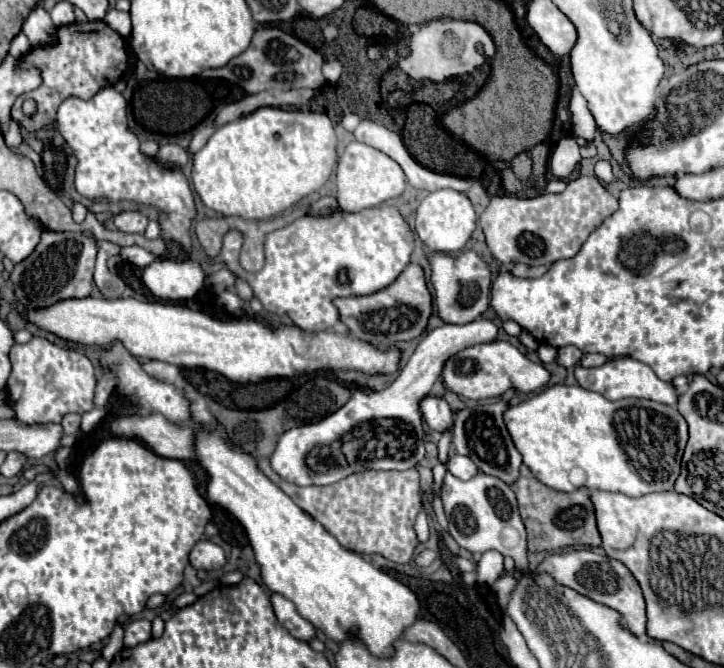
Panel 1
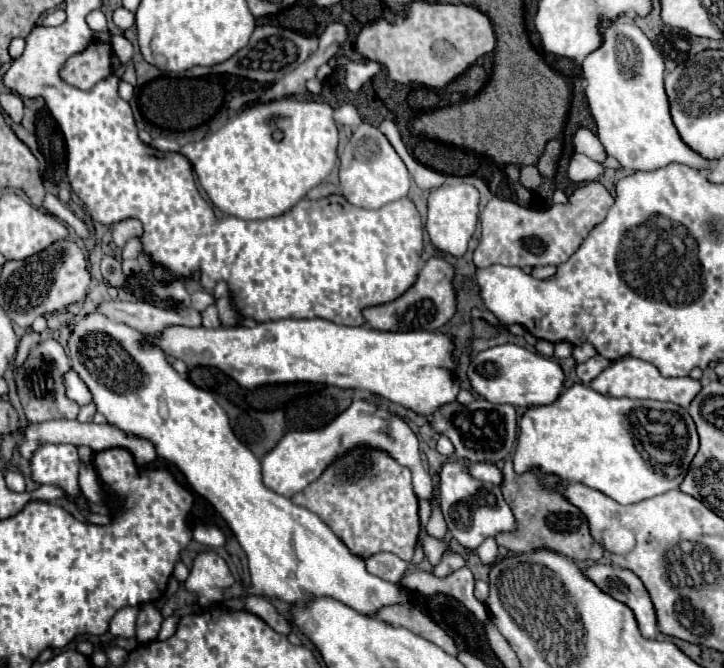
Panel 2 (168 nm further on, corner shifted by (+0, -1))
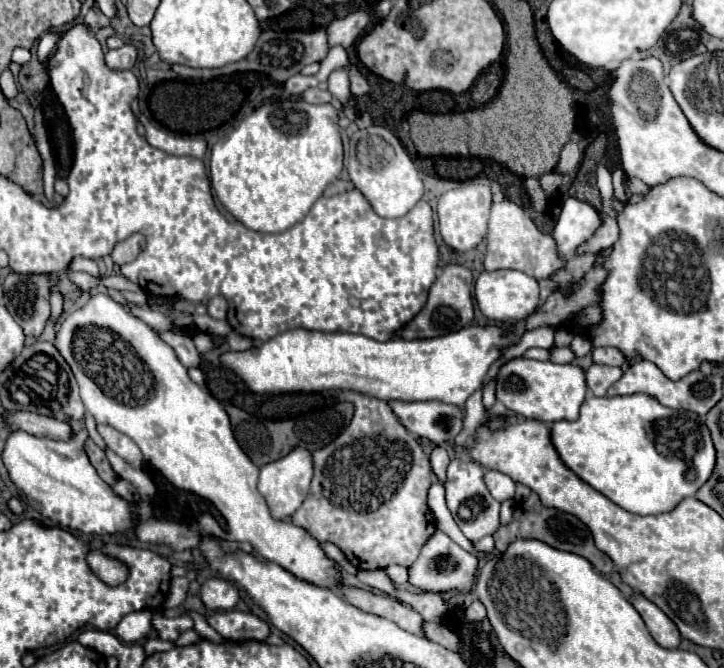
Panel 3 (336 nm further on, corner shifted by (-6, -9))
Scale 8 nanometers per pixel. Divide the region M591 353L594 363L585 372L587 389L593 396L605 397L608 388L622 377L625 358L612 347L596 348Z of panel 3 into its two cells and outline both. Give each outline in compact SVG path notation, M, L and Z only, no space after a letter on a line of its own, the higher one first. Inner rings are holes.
M612 347L596 348L592 353L593 364L605 366L617 366L624 368L626 366L625 358L620 350Z
M592 364L585 372L588 392L596 397L605 397L608 388L620 380L623 371L624 368L617 366Z

